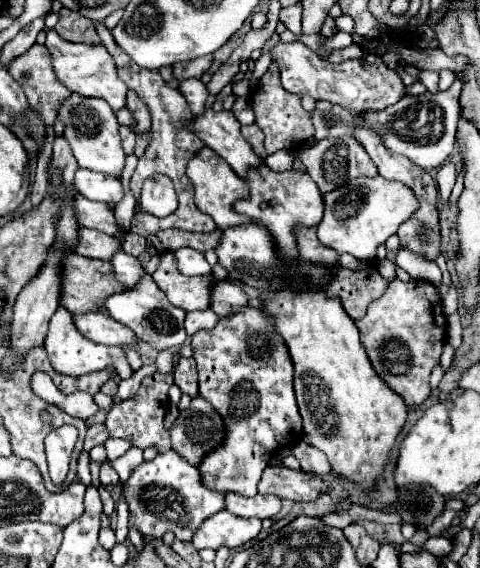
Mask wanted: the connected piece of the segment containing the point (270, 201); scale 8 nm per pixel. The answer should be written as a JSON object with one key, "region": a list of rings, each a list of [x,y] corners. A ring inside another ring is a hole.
{"region":[[[267,165],[259,167],[257,171],[249,171],[247,185],[251,189],[251,195],[249,195],[249,199],[237,201],[235,211],[241,213],[241,215],[247,215],[249,219],[267,227],[271,231],[271,235],[275,237],[279,255],[287,261],[293,261],[293,257],[299,257],[297,243],[295,243],[295,237],[293,237],[293,227],[297,223],[313,227],[323,219],[321,191],[313,183],[313,179],[309,179],[307,173],[297,173],[297,171],[275,173]]]}

